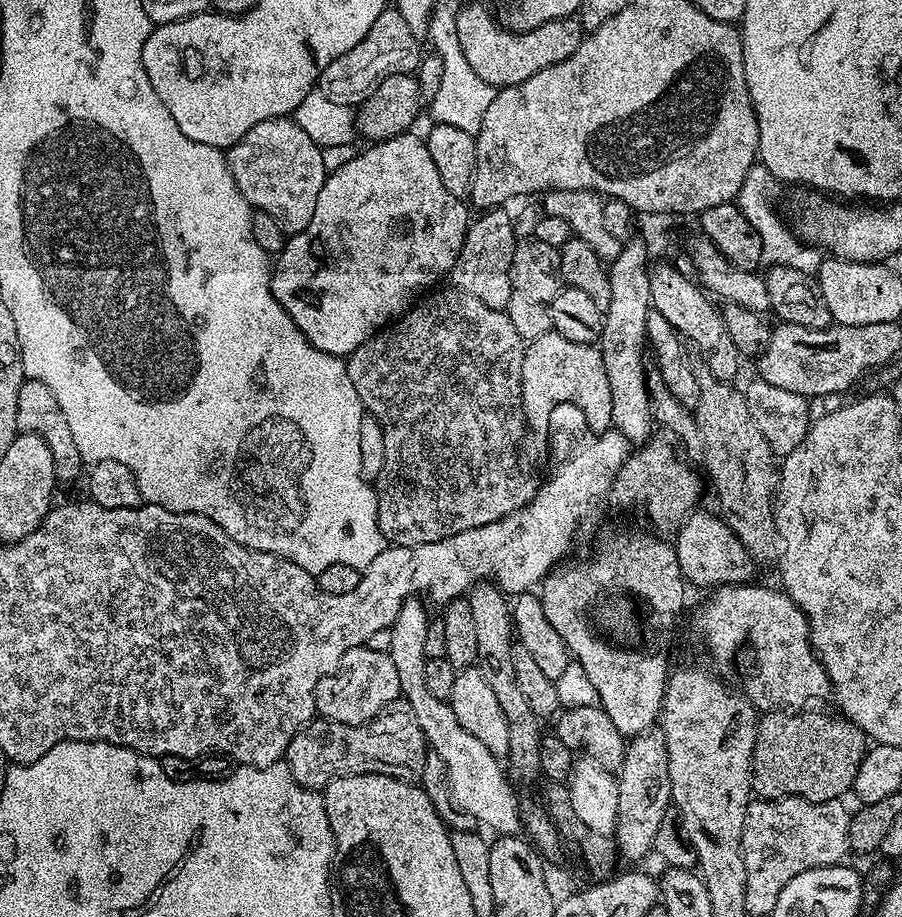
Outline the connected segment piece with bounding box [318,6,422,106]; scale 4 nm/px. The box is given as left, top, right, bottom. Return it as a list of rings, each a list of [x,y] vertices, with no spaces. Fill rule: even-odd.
[[[389,6],[382,14],[378,14],[374,26],[370,26],[366,38],[358,42],[358,46],[350,46],[342,58],[334,58],[326,70],[322,70],[318,81],[318,91],[326,94],[330,102],[356,106],[361,103],[377,84],[394,74],[415,73],[417,64],[420,63],[422,49],[421,41],[410,30],[406,18],[397,12],[395,7]]]

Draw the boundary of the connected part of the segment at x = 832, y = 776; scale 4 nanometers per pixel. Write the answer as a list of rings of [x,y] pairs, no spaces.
[[[777,710],[765,712],[759,717],[756,725],[756,741],[754,742],[754,754],[752,755],[752,791],[762,800],[781,800],[787,796],[797,796],[810,802],[826,802],[827,800],[840,800],[843,792],[851,789],[854,778],[858,774],[858,766],[862,766],[862,758],[868,753],[870,741],[864,735],[857,724],[850,722],[843,715],[827,716],[824,712],[808,712],[812,710]]]

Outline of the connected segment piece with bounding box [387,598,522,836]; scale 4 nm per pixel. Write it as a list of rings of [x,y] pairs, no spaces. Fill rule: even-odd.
[[[410,598],[398,610],[398,618],[392,623],[390,634],[389,658],[398,669],[398,686],[400,694],[414,710],[414,718],[418,718],[418,726],[422,726],[422,734],[427,747],[442,762],[446,762],[446,774],[450,778],[452,792],[460,799],[462,806],[474,814],[477,825],[493,828],[500,836],[514,836],[522,828],[522,800],[516,797],[513,781],[506,775],[505,765],[501,757],[490,754],[470,730],[465,730],[462,722],[454,715],[454,710],[442,698],[434,698],[426,686],[426,630],[430,613],[424,609],[425,601]]]

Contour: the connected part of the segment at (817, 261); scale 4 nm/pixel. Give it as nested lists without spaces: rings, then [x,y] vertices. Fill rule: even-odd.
[[[757,162],[746,174],[746,182],[742,182],[742,190],[734,202],[742,210],[742,214],[746,214],[750,226],[758,230],[758,238],[762,238],[762,254],[769,265],[815,273],[822,261],[821,249],[801,240],[790,227],[789,221],[784,221],[776,213],[776,188],[778,189],[778,181],[772,177],[770,170],[766,170],[764,164]]]

